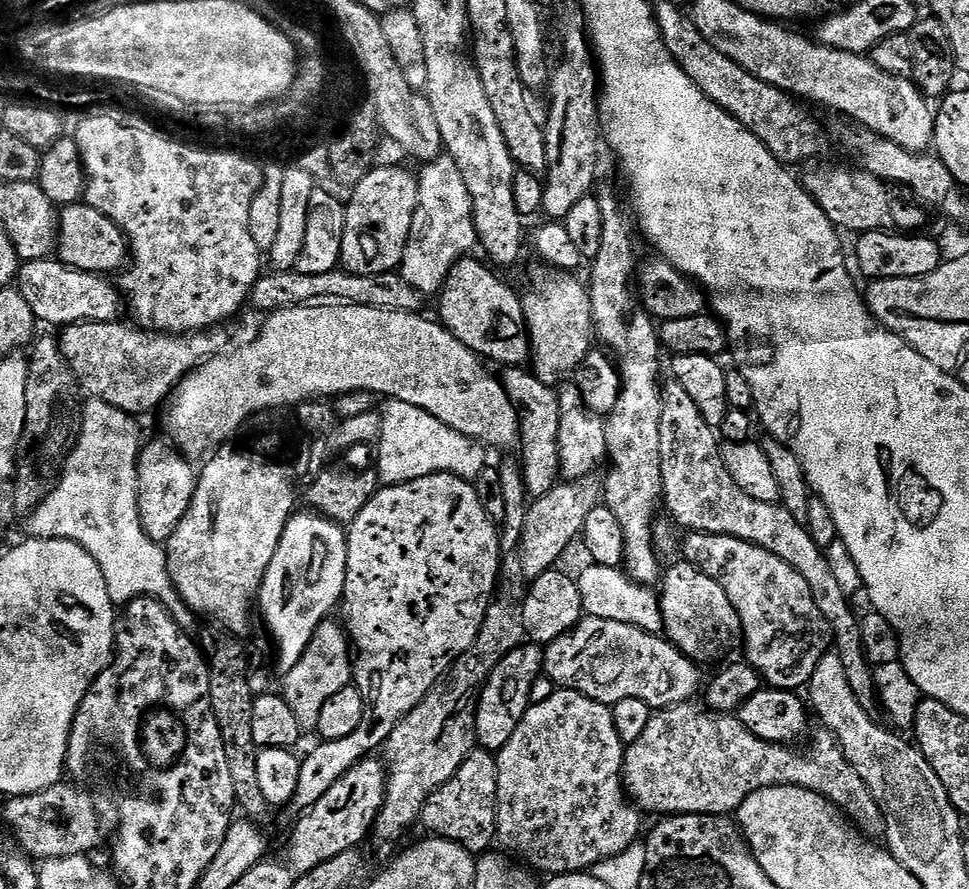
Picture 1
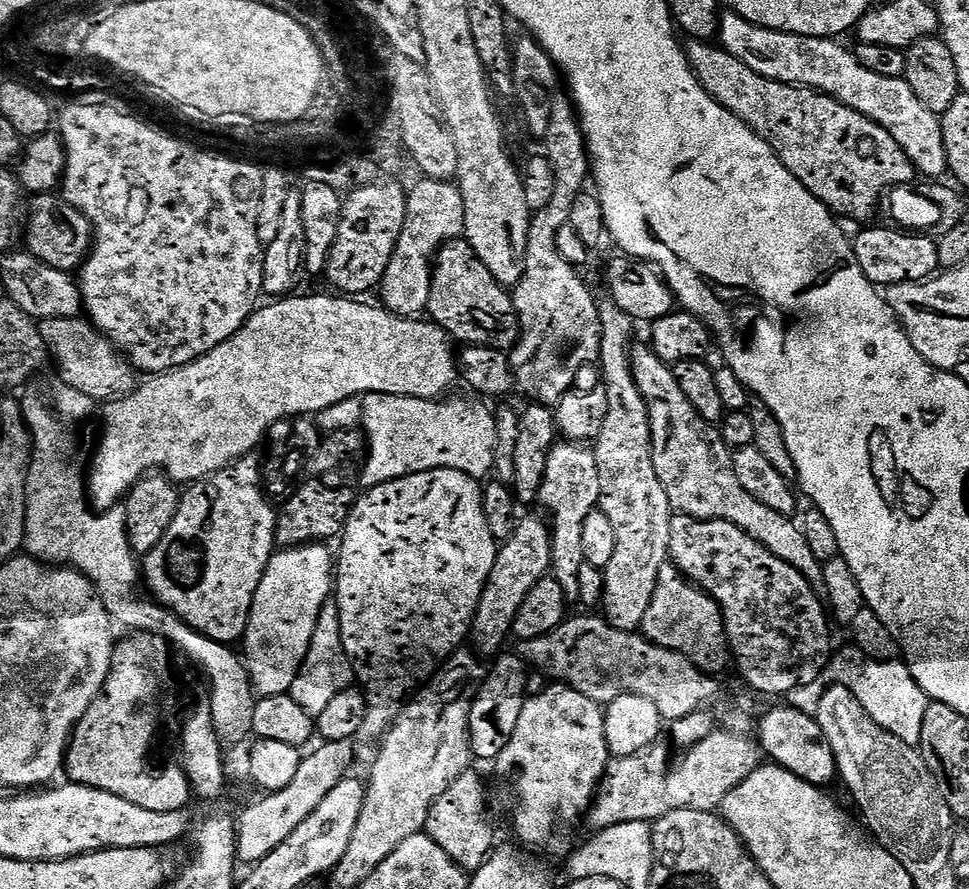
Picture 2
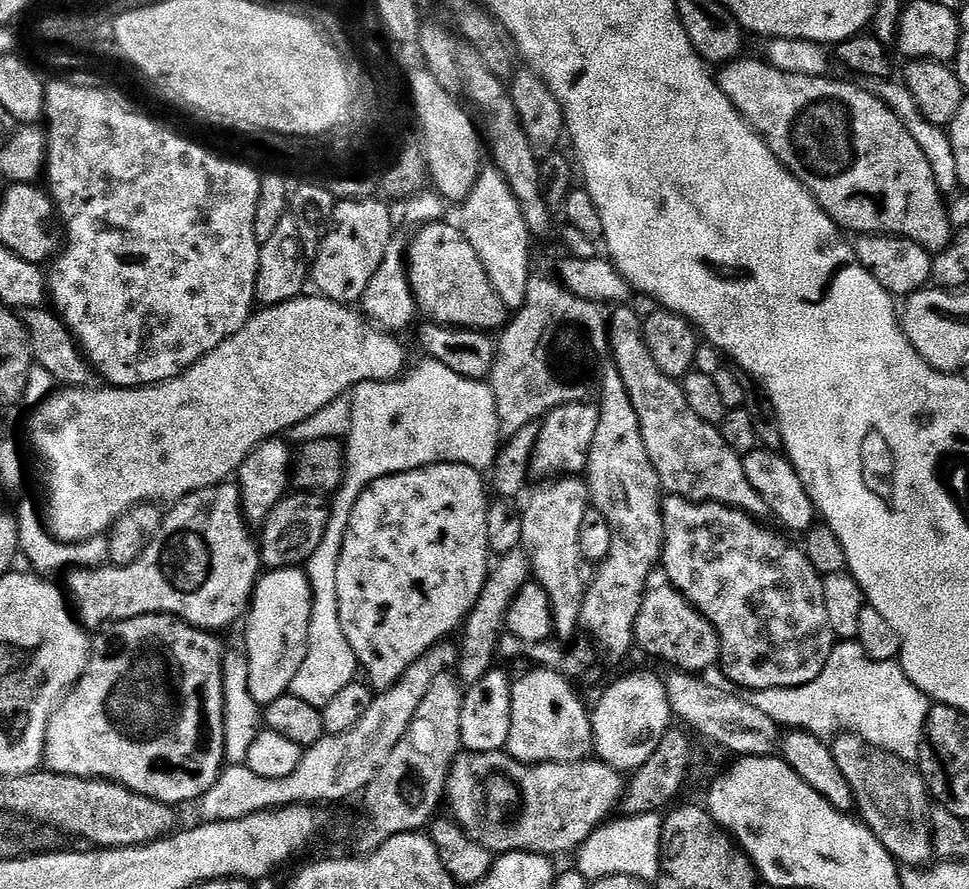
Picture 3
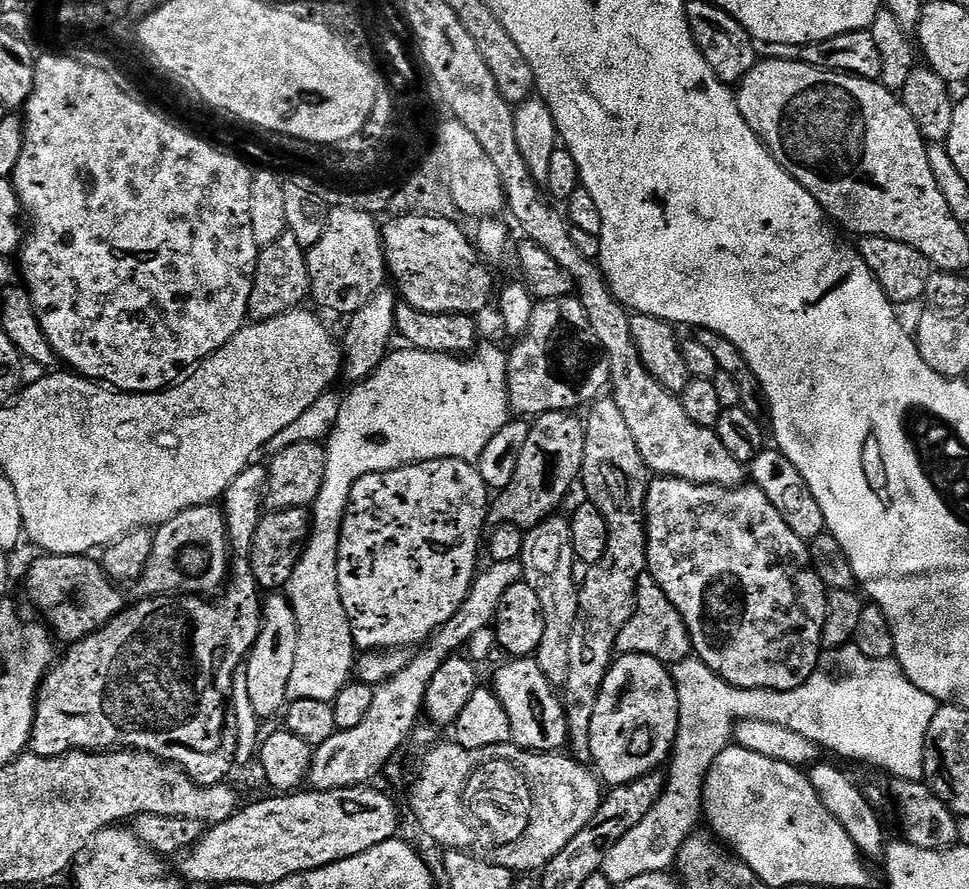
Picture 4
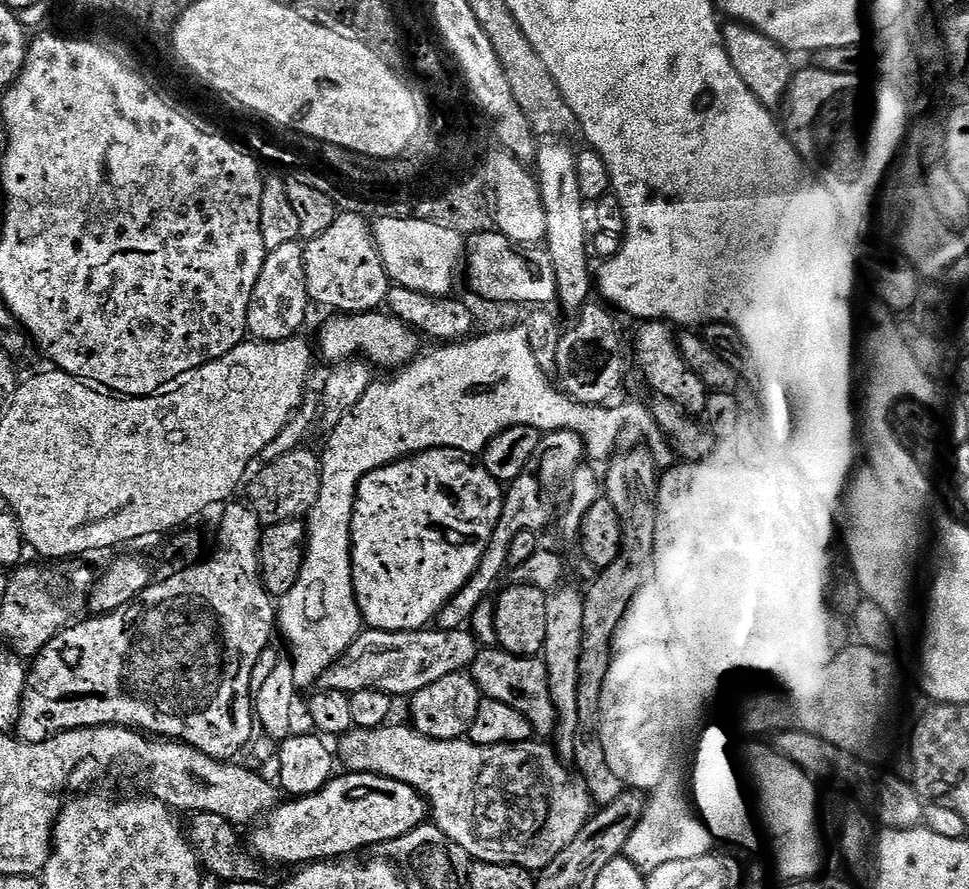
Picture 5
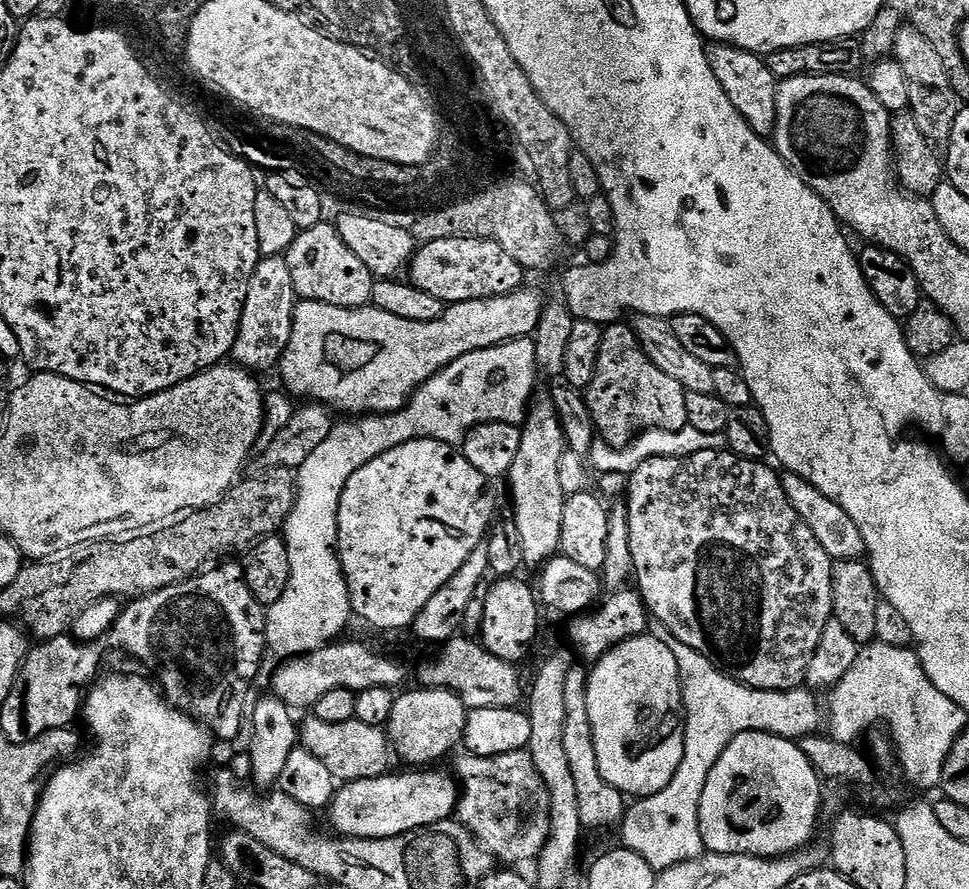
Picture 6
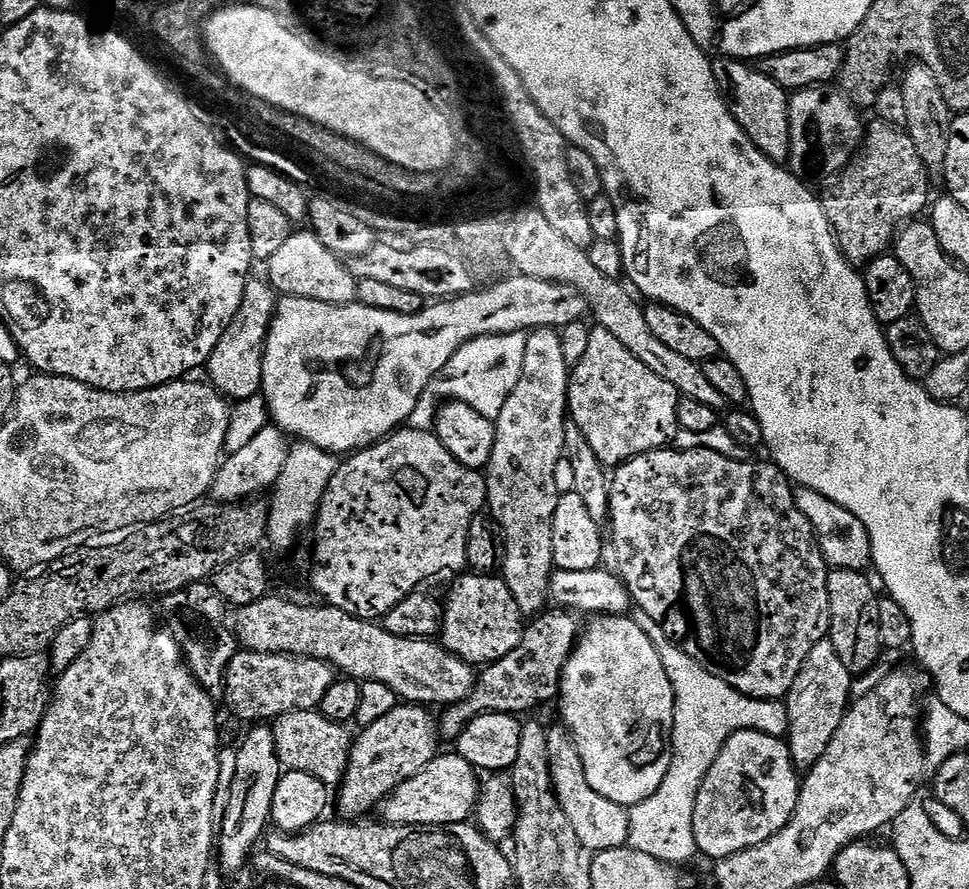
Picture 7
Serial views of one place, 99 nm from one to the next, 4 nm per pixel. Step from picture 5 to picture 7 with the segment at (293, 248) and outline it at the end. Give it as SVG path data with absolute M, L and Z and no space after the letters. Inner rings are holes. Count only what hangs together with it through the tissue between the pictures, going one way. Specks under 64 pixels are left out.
M249 279L242 306L206 365L206 372L212 375L211 383L219 388L225 397L236 402L255 396L263 389L264 350L272 330L272 320L276 317L277 289L267 279L256 279Z

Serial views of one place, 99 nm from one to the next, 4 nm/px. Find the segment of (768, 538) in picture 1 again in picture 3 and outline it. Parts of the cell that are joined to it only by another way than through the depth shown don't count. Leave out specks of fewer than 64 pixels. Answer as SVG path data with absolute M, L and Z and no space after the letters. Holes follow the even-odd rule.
M616 306L611 312L606 320L611 363L618 370L618 374L622 374L622 382L626 382L626 394L630 394L630 402L634 402L634 411L638 414L638 422L642 426L642 442L646 442L646 454L650 454L650 462L658 474L661 489L667 495L681 496L693 500L695 504L725 504L747 516L754 516L761 522L767 521L770 516L769 508L746 478L742 457L730 450L730 446L726 446L726 438L722 438L717 425L702 422L702 418L698 418L698 414L690 410L683 387L675 379L664 374L654 362L646 344L645 317L636 313L632 306Z

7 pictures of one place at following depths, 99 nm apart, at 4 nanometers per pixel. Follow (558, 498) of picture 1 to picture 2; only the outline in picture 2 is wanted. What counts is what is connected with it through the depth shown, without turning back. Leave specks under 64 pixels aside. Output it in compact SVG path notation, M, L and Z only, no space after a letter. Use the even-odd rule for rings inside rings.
M540 516L517 519L514 534L496 549L494 570L490 570L490 578L482 590L470 633L471 643L476 643L475 651L481 657L495 657L503 649L500 647L512 636L514 618L518 618L526 594L530 594L541 578L552 571L552 530L549 521Z

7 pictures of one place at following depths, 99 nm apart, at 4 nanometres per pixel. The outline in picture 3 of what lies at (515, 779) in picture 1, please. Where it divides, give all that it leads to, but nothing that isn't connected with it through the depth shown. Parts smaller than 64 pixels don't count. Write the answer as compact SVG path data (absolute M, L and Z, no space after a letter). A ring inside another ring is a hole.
M535 667L521 680L512 685L512 713L510 714L510 738L506 749L508 755L523 764L574 764L593 755L592 718L589 705L580 701L572 689L573 681L562 672L549 668Z

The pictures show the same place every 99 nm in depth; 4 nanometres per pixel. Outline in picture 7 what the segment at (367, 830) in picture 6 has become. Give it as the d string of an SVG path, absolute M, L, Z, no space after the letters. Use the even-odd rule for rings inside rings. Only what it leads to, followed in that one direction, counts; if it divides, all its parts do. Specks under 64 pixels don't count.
M458 754L435 756L414 778L402 782L384 799L383 823L409 824L410 826L438 826L439 824L462 824L473 815L478 804L481 785L476 784L477 769Z

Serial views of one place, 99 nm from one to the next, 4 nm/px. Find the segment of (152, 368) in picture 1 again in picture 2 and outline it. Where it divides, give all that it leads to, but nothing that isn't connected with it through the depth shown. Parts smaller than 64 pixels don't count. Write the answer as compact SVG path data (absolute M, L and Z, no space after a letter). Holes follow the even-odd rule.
M71 316L70 318L50 318L39 321L42 342L48 348L48 355L51 363L56 363L56 368L60 371L59 379L67 383L74 390L95 402L111 402L121 400L138 387L138 373L131 364L128 363L123 352L101 334L87 319Z

